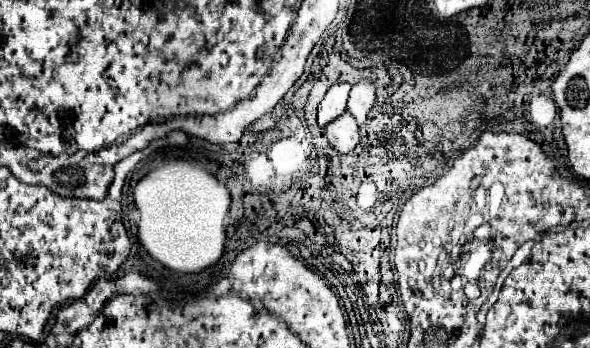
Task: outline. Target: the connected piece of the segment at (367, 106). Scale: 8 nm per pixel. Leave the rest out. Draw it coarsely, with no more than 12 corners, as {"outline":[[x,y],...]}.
{"outline":[[361,81],[351,89],[347,111],[357,125],[367,121],[375,85]]}

